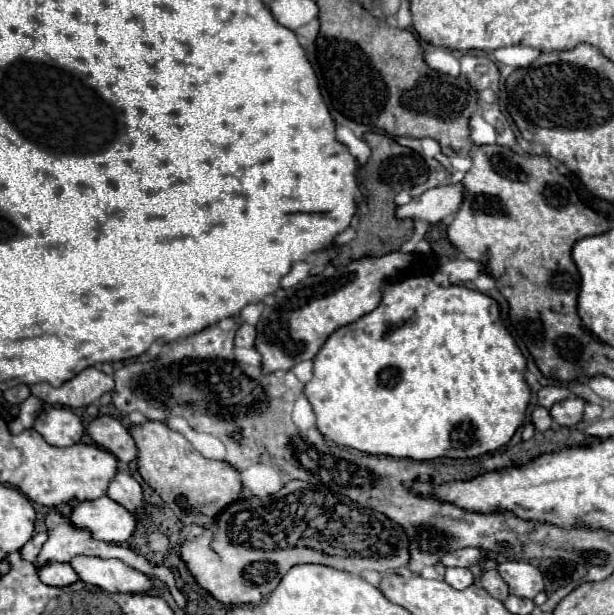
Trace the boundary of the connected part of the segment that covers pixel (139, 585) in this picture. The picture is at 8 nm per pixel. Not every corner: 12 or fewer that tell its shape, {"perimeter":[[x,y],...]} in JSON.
{"perimeter":[[75,556],[79,580],[107,592],[147,592],[151,580],[99,556]]}

